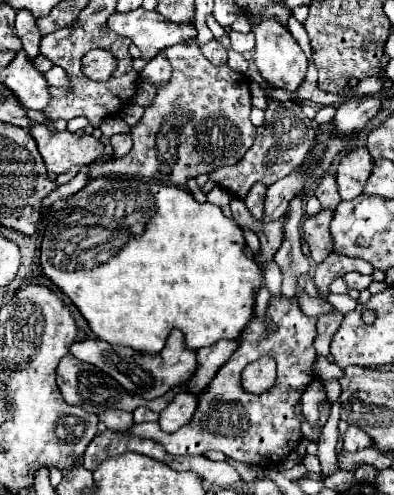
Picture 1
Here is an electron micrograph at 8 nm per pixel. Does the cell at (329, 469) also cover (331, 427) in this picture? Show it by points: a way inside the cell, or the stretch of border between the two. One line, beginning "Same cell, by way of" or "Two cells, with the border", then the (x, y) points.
Same cell, by way of (327, 448)

